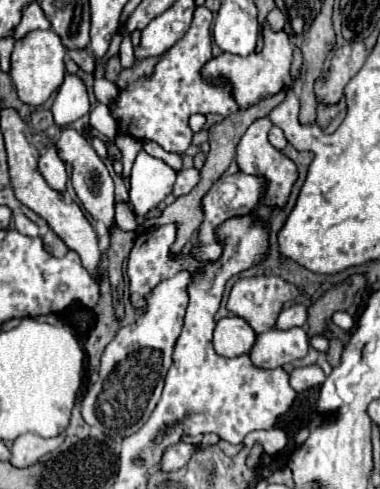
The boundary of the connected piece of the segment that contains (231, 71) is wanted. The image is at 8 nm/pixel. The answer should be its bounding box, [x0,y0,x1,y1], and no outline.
[201,21,293,109]

